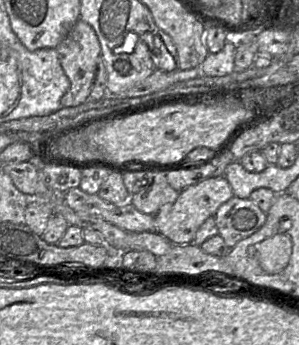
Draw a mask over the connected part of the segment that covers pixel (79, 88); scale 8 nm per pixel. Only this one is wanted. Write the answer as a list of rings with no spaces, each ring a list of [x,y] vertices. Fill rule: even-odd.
[[[79,19],[56,47],[60,64],[70,81],[61,106],[76,107],[84,103],[95,79],[101,46],[94,29]]]

